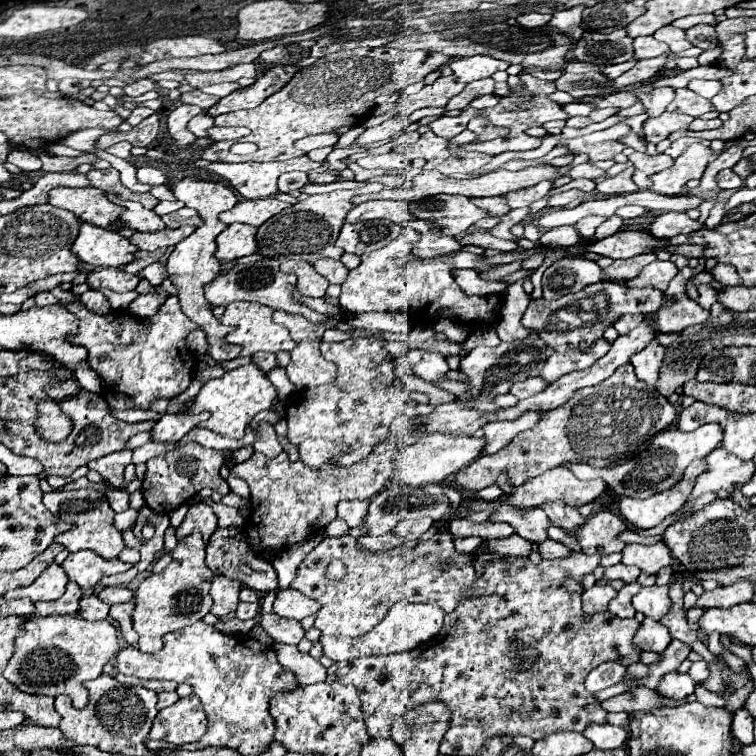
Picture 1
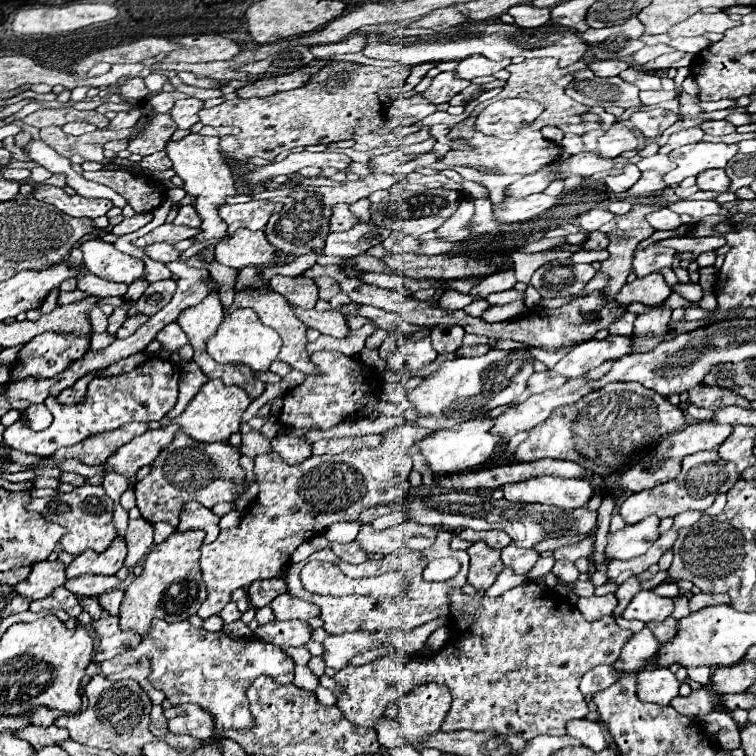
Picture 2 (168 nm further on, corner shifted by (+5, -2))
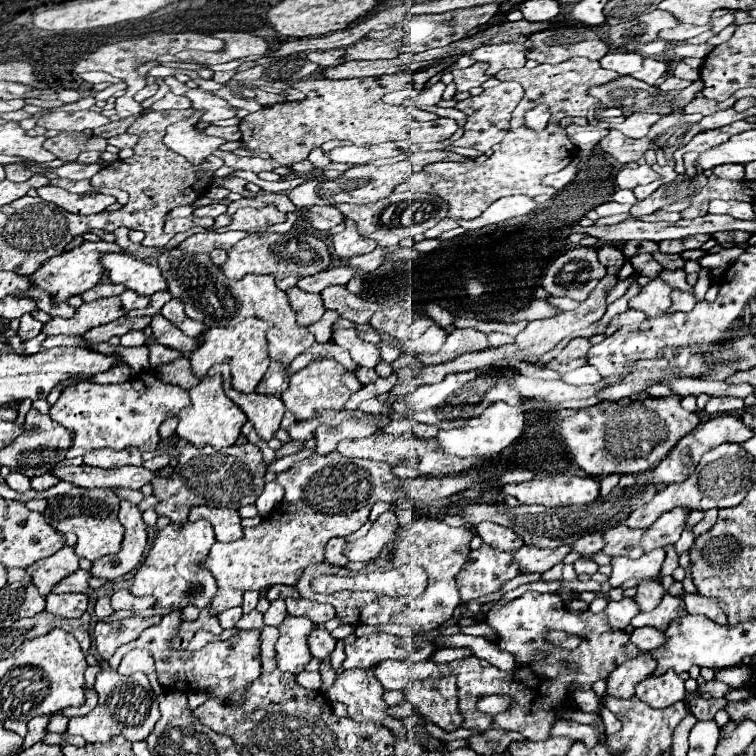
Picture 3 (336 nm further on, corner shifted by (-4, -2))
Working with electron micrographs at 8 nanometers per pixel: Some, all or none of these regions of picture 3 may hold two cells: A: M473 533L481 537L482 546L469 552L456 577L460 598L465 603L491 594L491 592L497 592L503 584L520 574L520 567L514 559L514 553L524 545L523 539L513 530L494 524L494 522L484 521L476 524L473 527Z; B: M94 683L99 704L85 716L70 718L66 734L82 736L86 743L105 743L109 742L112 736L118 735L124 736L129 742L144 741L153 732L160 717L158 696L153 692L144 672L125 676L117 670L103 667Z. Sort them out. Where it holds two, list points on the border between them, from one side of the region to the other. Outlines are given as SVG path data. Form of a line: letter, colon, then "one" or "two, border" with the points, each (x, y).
A: two, border (482, 544), (487, 543), (503, 551), (513, 553)
B: one

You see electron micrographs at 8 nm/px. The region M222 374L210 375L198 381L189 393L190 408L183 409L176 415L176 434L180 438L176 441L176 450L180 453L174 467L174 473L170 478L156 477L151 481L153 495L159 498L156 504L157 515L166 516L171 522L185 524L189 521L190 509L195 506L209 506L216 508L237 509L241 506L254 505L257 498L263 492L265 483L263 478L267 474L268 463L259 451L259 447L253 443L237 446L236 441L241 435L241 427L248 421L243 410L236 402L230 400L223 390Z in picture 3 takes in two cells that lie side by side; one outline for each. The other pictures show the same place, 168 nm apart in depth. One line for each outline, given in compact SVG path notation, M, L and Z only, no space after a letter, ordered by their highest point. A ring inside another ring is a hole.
M218 372L217 375L210 375L203 381L198 381L194 388L187 391L190 408L185 408L176 415L176 434L181 440L186 440L195 447L212 447L216 450L236 445L241 435L241 427L248 418L236 402L225 395L223 389L222 374Z
M186 440L176 441L176 450L180 453L170 478L156 477L151 481L153 495L159 498L156 504L157 515L166 516L171 522L185 524L189 521L190 509L195 506L237 509L254 505L263 492L263 478L267 474L268 463L253 443L244 446L228 446L222 450L212 447L195 447Z

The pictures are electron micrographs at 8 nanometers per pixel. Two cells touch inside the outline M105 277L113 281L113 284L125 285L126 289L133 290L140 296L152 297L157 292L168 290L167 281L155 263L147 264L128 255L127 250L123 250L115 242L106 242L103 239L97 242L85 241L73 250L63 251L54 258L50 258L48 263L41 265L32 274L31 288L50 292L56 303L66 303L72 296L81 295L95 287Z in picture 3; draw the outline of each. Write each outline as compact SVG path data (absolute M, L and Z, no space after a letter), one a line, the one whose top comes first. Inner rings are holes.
M105 240L85 241L81 246L77 246L70 251L63 251L61 254L50 258L32 274L32 289L37 288L42 291L50 292L56 303L67 302L72 296L83 294L90 288L95 287L102 279L104 279L106 270L103 267L103 256L109 253L127 254L127 250L123 250L121 246L115 242L106 242Z
M109 253L103 256L105 276L113 284L125 285L140 296L152 297L157 292L167 289L167 281L155 263L143 262L128 254Z

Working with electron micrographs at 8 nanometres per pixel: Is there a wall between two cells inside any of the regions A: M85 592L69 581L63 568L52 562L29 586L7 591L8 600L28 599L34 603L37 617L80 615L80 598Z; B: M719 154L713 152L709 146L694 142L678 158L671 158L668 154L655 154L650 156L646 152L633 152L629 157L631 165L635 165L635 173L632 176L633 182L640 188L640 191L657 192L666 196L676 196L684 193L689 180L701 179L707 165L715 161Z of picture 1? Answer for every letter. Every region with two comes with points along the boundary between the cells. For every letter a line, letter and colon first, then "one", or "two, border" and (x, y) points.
A: two, border (70, 581), (66, 584), (63, 593), (58, 597), (34, 603)
B: two, border (674, 158), (672, 165), (657, 171), (649, 178), (648, 189)

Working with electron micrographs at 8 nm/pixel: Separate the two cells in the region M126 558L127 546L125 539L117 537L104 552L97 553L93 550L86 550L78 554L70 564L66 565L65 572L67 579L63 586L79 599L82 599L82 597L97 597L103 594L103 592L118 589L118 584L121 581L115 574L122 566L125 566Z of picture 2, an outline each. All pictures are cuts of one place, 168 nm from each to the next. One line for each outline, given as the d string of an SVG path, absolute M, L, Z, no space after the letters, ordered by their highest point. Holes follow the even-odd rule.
M116 537L104 552L97 553L93 550L86 550L78 554L70 564L66 565L66 578L73 580L85 574L113 576L122 566L125 566L126 558L125 539Z
M85 574L73 580L66 579L63 586L65 586L69 592L76 595L77 598L82 599L82 597L97 597L103 594L103 592L118 589L120 582L120 579L115 575Z

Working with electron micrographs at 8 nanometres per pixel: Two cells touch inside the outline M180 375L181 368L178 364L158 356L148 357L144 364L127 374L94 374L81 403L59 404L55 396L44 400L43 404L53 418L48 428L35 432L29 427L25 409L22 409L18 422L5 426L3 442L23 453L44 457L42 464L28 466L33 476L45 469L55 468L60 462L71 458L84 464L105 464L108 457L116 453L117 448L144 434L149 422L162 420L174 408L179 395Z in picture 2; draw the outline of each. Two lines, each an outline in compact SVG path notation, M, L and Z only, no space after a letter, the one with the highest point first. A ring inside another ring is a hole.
M158 356L148 357L144 364L140 364L127 374L117 374L117 376L94 374L85 391L85 399L81 403L59 404L55 396L44 400L43 404L53 418L48 428L35 432L32 427L29 427L25 409L22 409L18 422L5 426L3 442L23 453L51 457L54 452L64 447L75 446L88 436L115 431L126 423L132 421L149 423L152 420L162 420L178 400L180 375L181 368L178 364Z
M132 421L126 423L115 431L100 432L99 435L88 436L79 444L70 447L64 447L51 457L44 457L42 464L32 464L28 470L32 475L39 475L45 469L55 468L65 460L76 458L84 464L100 465L105 464L109 456L116 453L117 448L121 448L132 438L141 436L148 430L148 423Z

